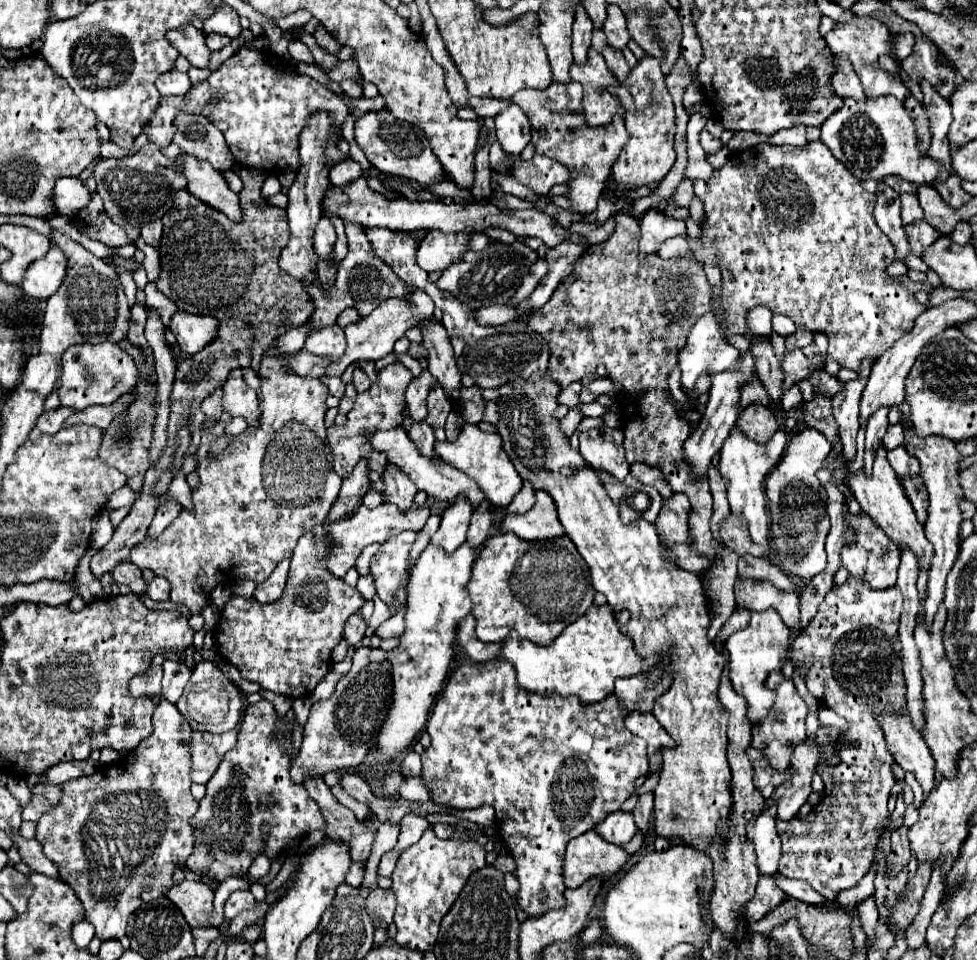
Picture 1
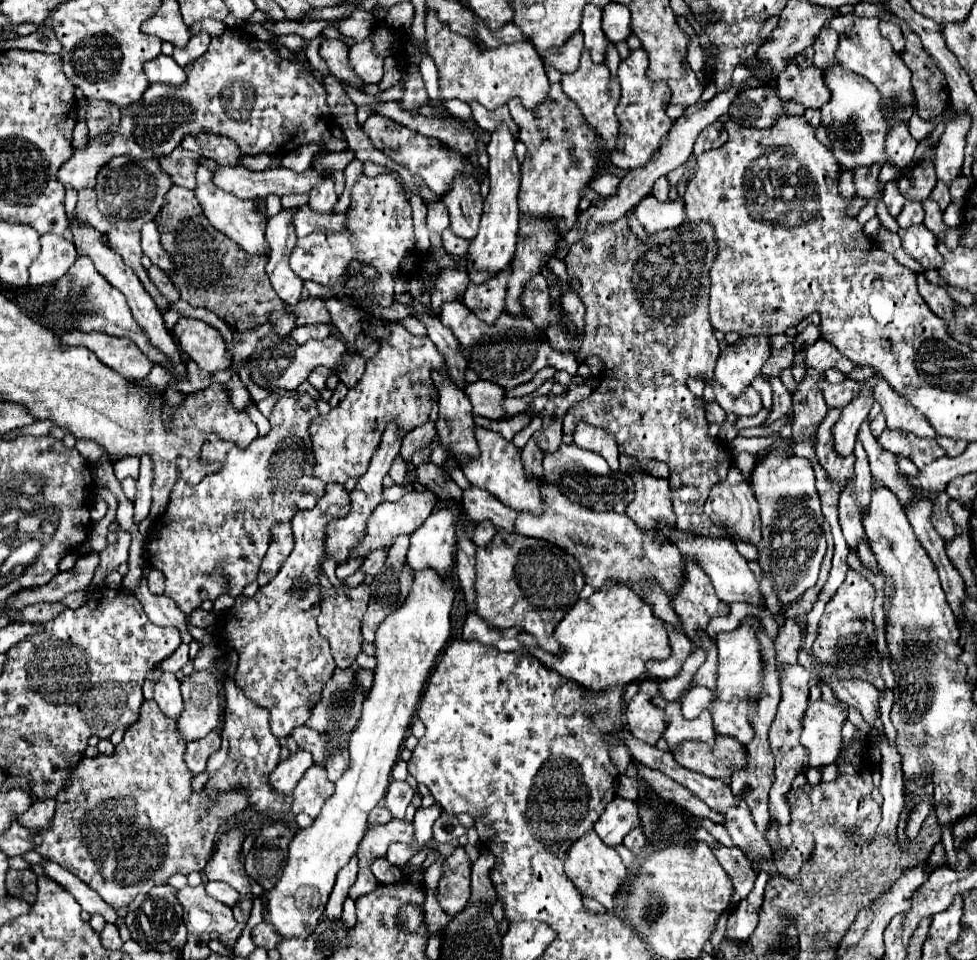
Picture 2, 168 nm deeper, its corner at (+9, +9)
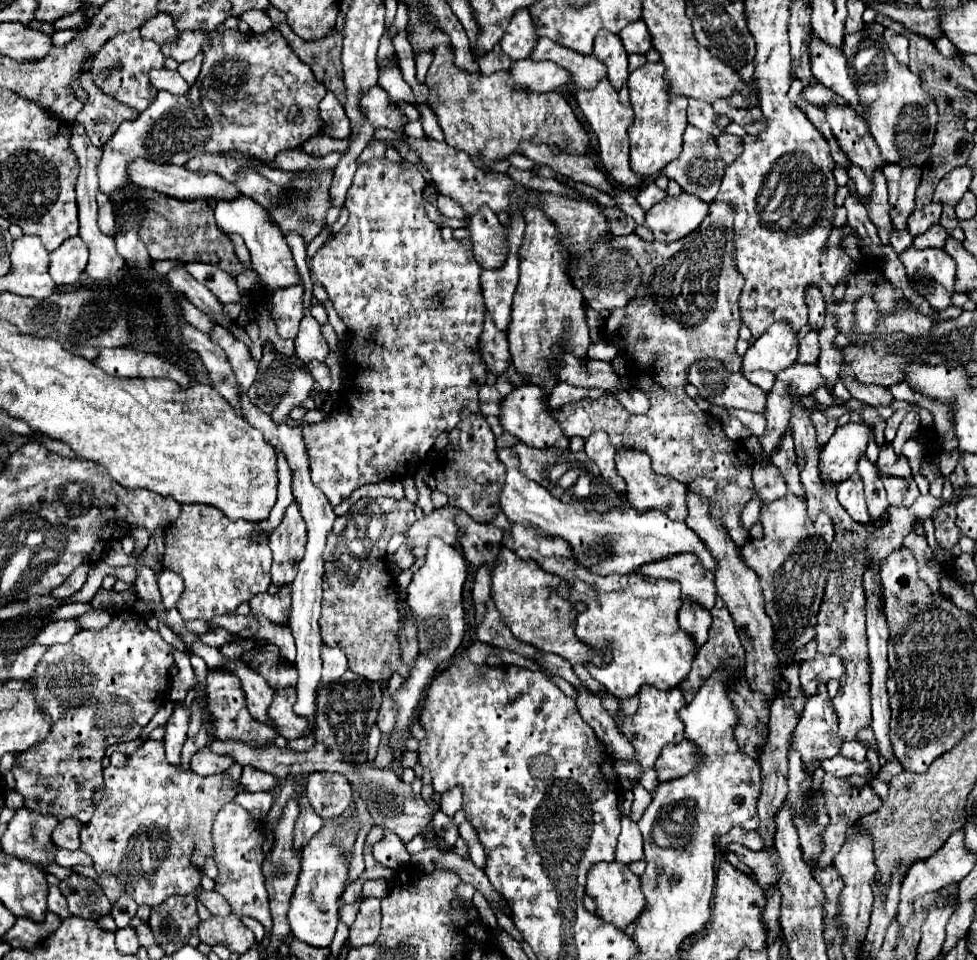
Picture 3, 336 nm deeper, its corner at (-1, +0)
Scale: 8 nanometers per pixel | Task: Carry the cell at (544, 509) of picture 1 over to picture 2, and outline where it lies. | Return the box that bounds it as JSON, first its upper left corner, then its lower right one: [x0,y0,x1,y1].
[514,483,684,595]

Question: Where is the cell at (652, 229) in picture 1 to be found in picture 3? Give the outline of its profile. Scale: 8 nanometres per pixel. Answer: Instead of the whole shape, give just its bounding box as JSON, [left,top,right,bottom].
[646,192,708,242]

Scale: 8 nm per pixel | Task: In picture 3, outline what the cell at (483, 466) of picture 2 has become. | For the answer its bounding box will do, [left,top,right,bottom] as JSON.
[498,448,716,576]

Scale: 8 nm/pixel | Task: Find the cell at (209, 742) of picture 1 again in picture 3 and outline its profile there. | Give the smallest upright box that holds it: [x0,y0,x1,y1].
[192,746,234,776]

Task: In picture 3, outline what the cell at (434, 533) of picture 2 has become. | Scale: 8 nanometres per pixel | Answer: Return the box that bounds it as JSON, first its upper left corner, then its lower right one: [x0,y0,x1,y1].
[408,538,466,664]

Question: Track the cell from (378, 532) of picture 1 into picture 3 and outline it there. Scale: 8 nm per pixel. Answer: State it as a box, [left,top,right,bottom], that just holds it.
[404,506,460,558]

